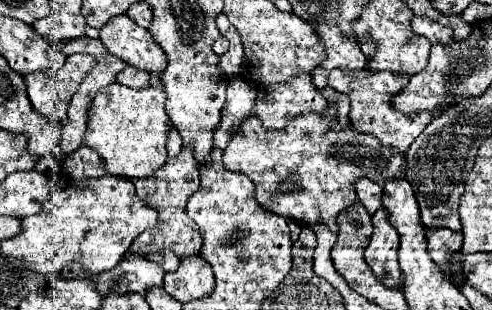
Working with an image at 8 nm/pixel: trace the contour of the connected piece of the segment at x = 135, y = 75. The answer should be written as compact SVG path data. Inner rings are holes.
M127 65L125 71L121 71L117 75L117 83L119 85L127 85L131 89L145 89L145 87L149 87L149 79L151 79L151 75L147 71L141 71L141 69L131 67L131 65Z

